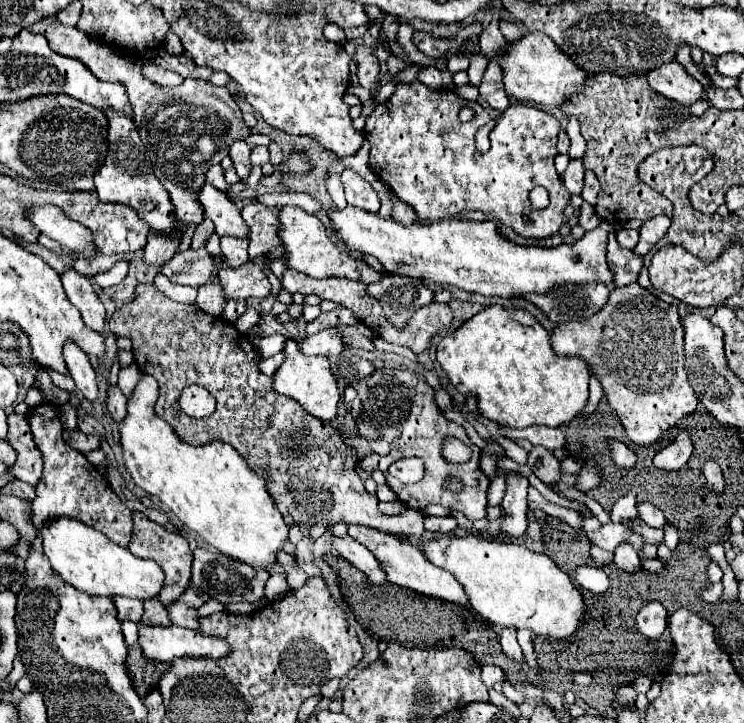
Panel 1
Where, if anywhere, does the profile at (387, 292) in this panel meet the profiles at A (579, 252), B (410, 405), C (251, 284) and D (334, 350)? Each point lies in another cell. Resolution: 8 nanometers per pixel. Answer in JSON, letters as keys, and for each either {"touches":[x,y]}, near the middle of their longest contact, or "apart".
{"A":{"touches":[406,275]},"B":"apart","C":"apart","D":"apart"}

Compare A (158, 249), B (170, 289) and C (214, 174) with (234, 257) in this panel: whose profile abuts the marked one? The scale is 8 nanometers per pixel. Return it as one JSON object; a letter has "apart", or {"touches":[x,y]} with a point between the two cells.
{"A":"apart","B":"apart","C":"apart"}

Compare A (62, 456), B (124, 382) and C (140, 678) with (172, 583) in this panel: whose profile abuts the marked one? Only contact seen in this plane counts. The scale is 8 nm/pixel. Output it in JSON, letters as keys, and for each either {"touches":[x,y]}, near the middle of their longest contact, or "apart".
{"A":{"touches":[132,530]},"B":"apart","C":"apart"}

